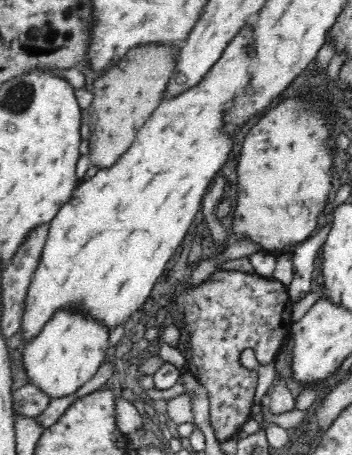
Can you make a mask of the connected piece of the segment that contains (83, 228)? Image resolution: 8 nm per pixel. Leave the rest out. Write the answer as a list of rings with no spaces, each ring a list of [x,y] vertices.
[[[252,21],[232,38],[220,59],[196,87],[188,89],[180,97],[160,103],[160,107],[152,113],[152,119],[148,119],[148,123],[140,129],[140,135],[136,135],[136,143],[116,161],[116,165],[98,170],[93,177],[80,182],[70,201],[59,209],[50,223],[38,267],[24,297],[19,328],[24,345],[33,340],[38,334],[36,331],[44,327],[44,319],[48,319],[60,303],[76,305],[70,310],[80,311],[84,318],[96,320],[110,331],[127,323],[150,297],[152,287],[167,267],[166,263],[182,245],[184,235],[200,209],[206,187],[221,171],[232,151],[232,134],[222,134],[221,131],[223,114],[229,102],[244,98],[248,88],[250,68],[254,63],[254,50],[250,46]]]

